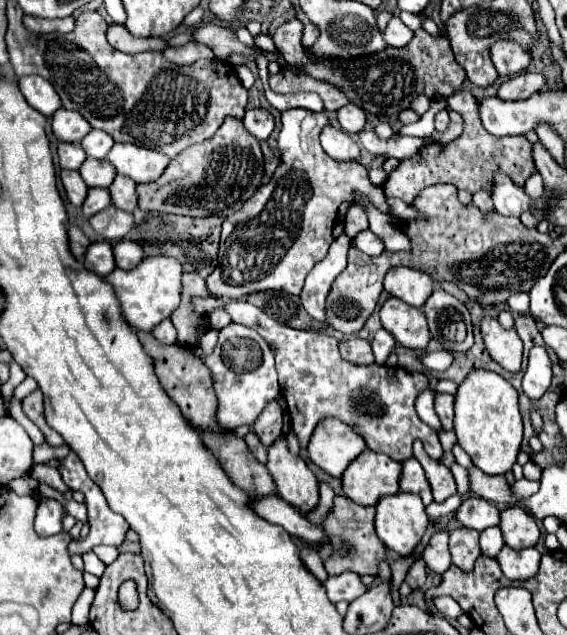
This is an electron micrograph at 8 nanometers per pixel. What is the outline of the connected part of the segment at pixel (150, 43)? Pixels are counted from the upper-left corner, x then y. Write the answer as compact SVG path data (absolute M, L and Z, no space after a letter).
M113 24L107 28L107 40L113 48L127 54L145 52L145 50L163 50L167 46L167 42L161 38L135 38L121 24Z

